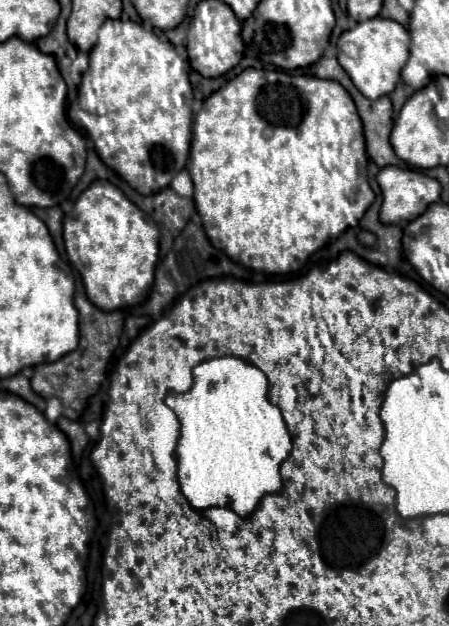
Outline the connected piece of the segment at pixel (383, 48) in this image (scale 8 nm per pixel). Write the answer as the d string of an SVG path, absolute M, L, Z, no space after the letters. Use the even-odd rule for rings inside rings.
M377 16L377 18L371 18L367 22L361 22L355 28L351 28L351 30L347 30L347 32L341 34L341 38L337 42L337 46L339 46L337 60L343 66L343 70L347 70L349 78L355 82L357 90L363 96L375 100L379 96L391 94L393 88L395 88L395 84L399 82L401 68L407 62L409 42L411 42L411 38L409 38L407 30L401 24ZM345 44L355 44L357 46L359 52L357 52L355 58L351 58L351 56L347 56L343 52L343 46Z

